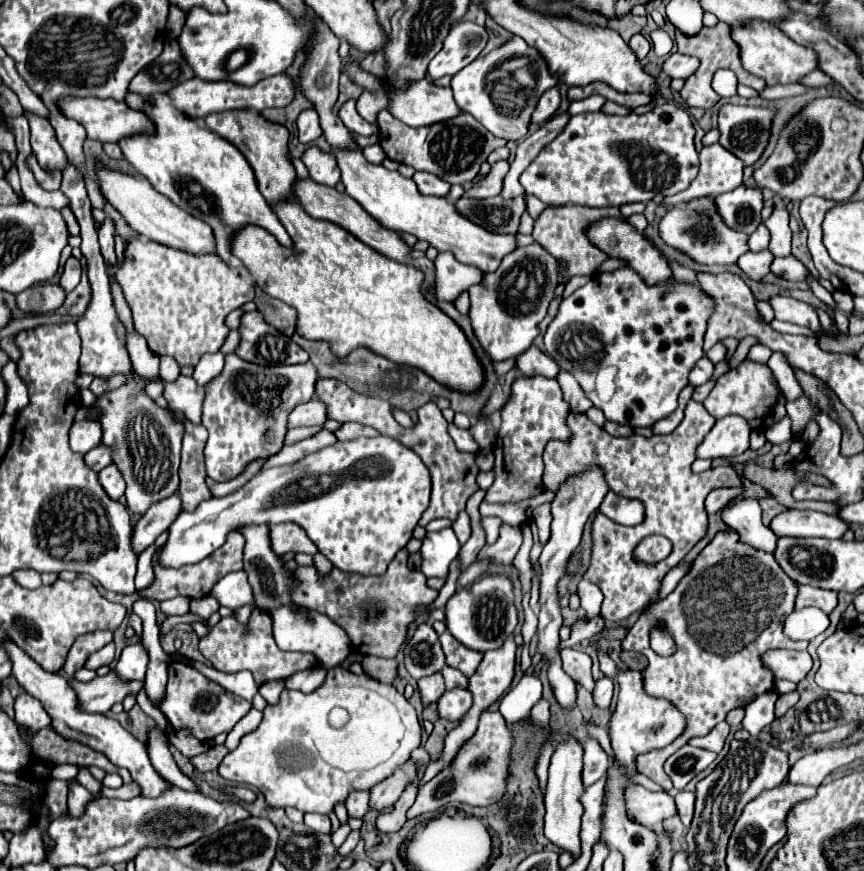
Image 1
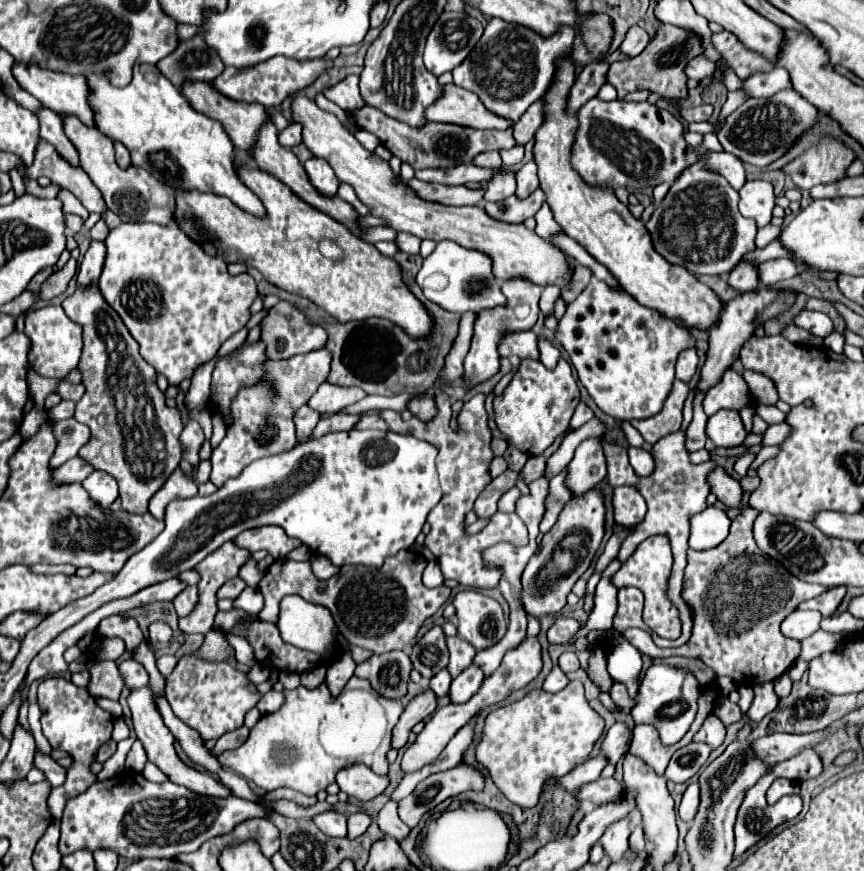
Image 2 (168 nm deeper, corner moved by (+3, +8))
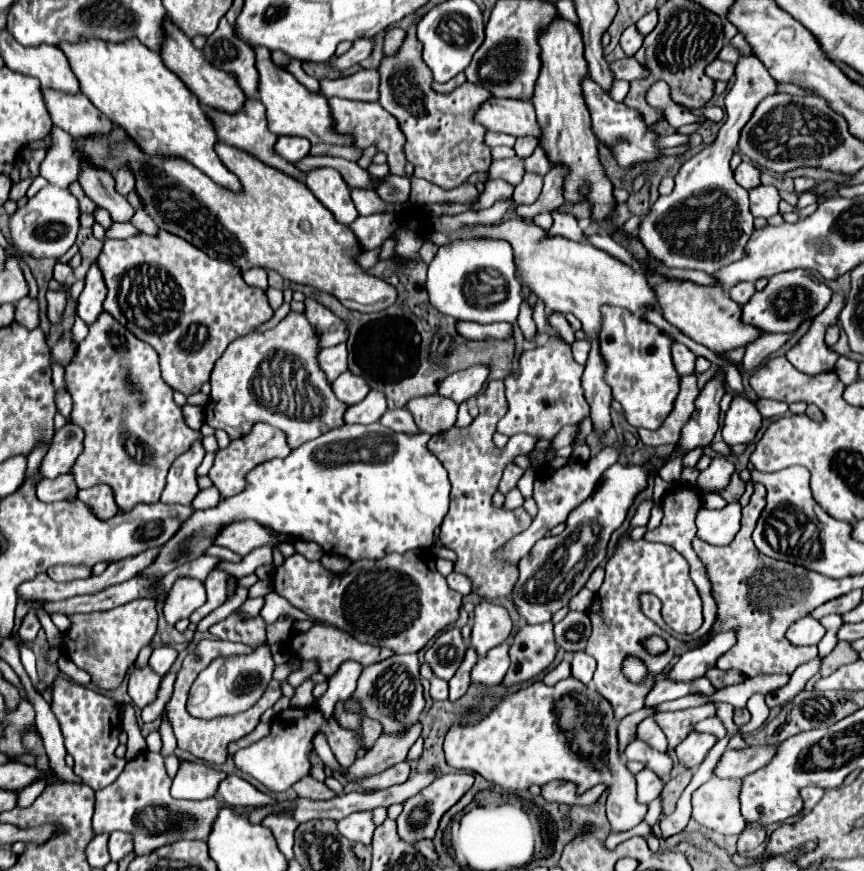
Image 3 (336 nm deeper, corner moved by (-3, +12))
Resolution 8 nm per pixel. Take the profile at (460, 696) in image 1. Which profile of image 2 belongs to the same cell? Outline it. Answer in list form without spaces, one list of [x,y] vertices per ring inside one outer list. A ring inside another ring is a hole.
[[[472,663],[470,667],[466,667],[454,681],[452,681],[452,687],[450,687],[450,699],[454,703],[466,703],[470,701],[472,695],[476,695],[476,691],[480,689],[482,681],[484,681],[484,673],[482,669]]]

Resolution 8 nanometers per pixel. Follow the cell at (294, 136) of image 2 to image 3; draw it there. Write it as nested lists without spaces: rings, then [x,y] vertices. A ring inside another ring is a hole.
[[[278,137],[278,141],[276,141],[276,151],[278,151],[284,159],[296,163],[296,161],[300,161],[300,159],[304,159],[304,157],[308,155],[308,151],[310,151],[310,141],[304,139],[304,137]]]

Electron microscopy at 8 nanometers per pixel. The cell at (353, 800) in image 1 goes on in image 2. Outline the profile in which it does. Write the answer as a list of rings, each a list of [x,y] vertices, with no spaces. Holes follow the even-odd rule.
[[[354,763],[350,767],[344,767],[336,773],[336,783],[340,791],[344,791],[348,797],[358,799],[358,801],[370,801],[376,795],[380,795],[388,783],[388,775],[376,775],[370,767],[362,763]]]

